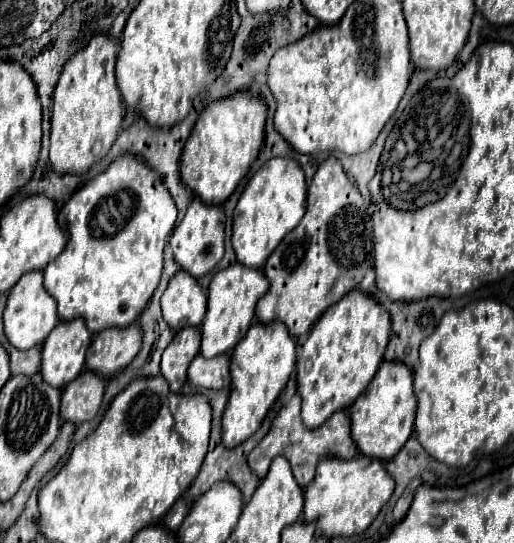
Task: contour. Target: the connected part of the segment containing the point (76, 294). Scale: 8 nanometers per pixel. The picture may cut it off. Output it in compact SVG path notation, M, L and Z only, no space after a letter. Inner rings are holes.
M132 153L118 157L104 173L82 185L58 213L58 225L68 237L66 249L44 269L44 287L56 299L60 319L82 317L92 333L134 323L160 283L164 245L174 229L176 215L174 199L168 195L160 175Z

